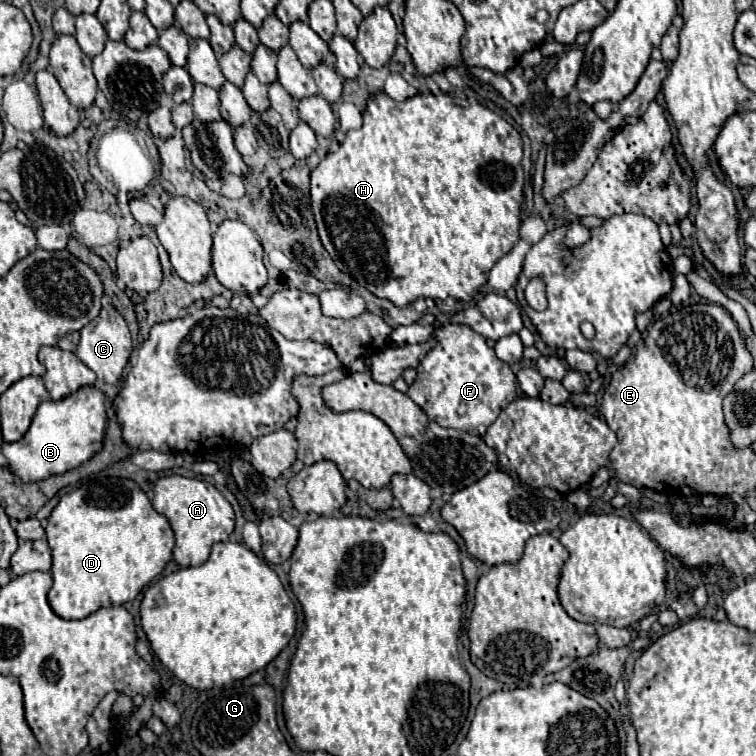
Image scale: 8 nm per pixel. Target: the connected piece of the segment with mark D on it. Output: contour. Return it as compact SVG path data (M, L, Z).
M97 474L69 494L63 494L47 520L47 542L53 556L53 586L49 590L49 606L65 620L81 620L103 606L125 604L133 600L155 576L163 572L171 560L175 546L171 524L155 512L145 492L129 478Z

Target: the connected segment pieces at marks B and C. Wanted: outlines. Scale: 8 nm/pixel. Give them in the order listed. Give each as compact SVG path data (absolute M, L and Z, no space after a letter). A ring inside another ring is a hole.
M95 386L81 388L57 402L41 402L25 436L11 444L3 442L1 452L7 460L7 468L25 482L37 482L45 476L61 474L87 462L97 452L97 448L101 448L107 422L105 408L107 396Z
M109 304L101 308L101 314L81 330L81 340L75 354L87 368L91 368L97 374L97 382L117 384L129 362L131 350L133 350L133 344L131 344L131 332L127 328L127 322L117 312L117 308Z

